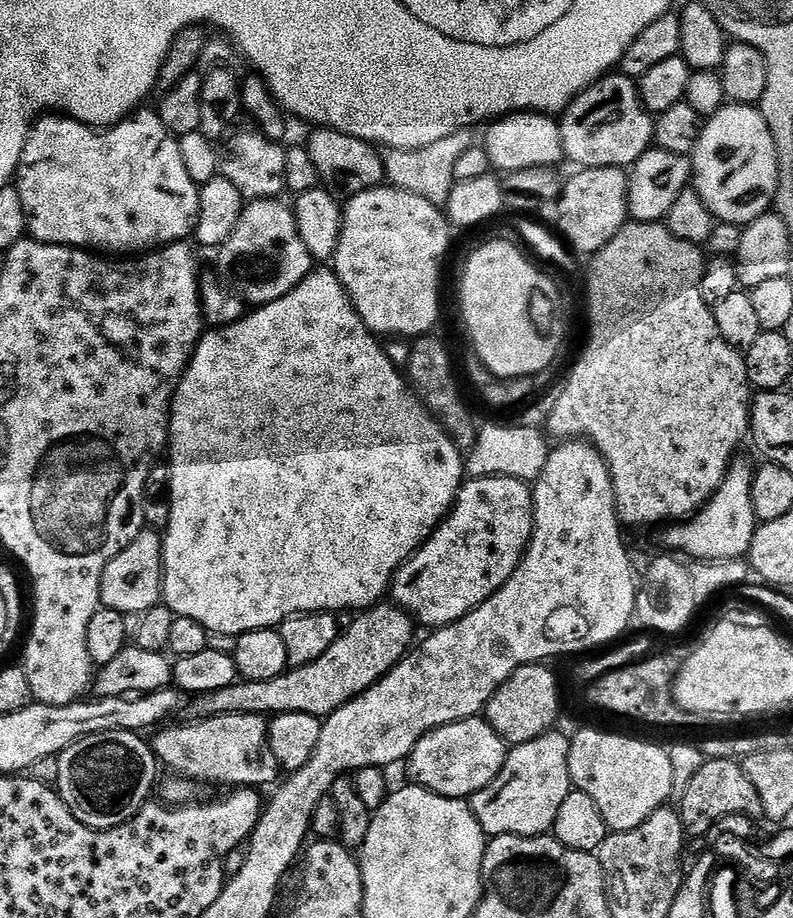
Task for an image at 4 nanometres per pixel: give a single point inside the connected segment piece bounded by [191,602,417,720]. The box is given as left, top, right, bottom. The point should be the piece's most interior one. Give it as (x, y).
(367, 650)

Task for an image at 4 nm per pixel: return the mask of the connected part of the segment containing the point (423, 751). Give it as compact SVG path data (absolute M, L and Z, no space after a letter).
M471 716L469 720L455 720L452 724L443 724L441 728L427 732L417 742L406 761L408 776L412 779L409 781L415 787L425 788L439 796L455 800L468 800L474 794L478 794L478 790L490 786L490 782L494 782L494 778L498 778L509 751L509 745L504 743L504 739L496 733L494 726L488 724L487 719Z

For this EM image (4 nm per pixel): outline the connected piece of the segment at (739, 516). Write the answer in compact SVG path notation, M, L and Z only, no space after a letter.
M743 458L733 460L722 486L714 493L711 500L695 516L683 522L673 523L669 527L672 529L664 536L665 542L673 548L669 549L685 557L693 556L691 559L696 562L747 557L750 536L747 531L744 533L744 524L755 525L757 523L752 501L753 475L753 465L748 465Z

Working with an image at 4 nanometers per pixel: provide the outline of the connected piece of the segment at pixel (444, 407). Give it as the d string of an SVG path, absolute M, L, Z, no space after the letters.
M425 334L411 341L410 362L406 369L410 387L420 397L424 407L436 417L437 422L448 431L448 437L462 450L470 450L476 441L478 424L472 421L472 412L460 397L456 376L452 373L452 356L448 348L436 337Z

